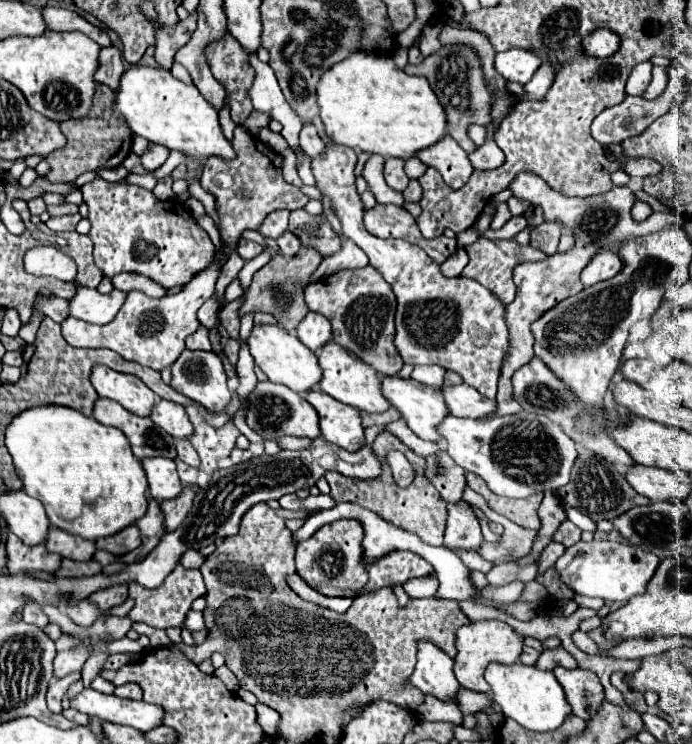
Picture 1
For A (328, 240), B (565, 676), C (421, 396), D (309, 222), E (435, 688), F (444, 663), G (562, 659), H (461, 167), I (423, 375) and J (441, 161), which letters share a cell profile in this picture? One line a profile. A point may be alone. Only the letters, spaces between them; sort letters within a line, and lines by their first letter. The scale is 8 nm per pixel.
A D
B
C
E F
G
H J
I

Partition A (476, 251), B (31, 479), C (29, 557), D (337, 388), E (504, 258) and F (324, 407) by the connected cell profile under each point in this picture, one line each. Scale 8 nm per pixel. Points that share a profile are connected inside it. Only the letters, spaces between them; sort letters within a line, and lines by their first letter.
A E
B
C
D
F

